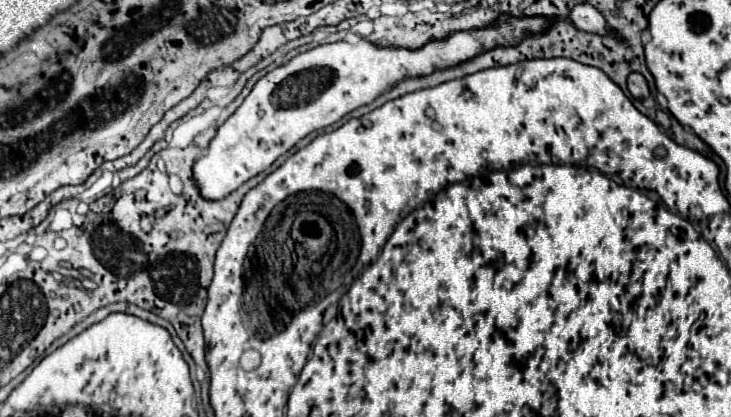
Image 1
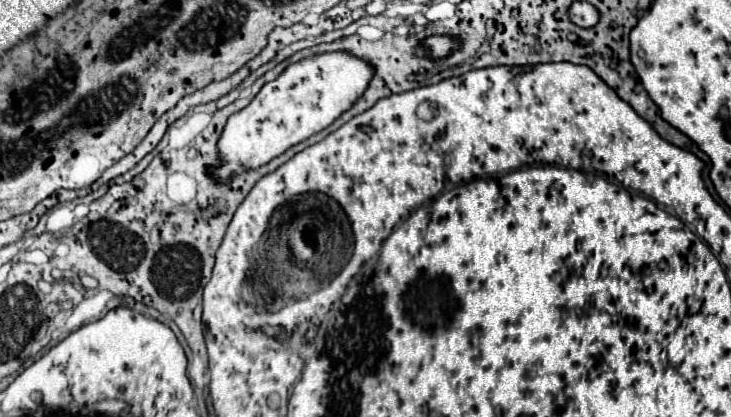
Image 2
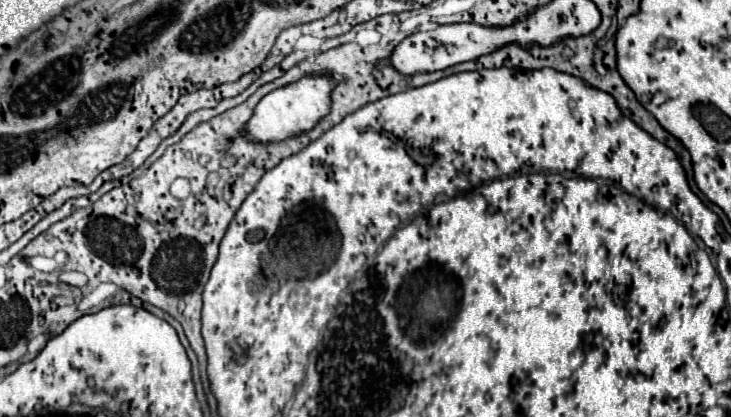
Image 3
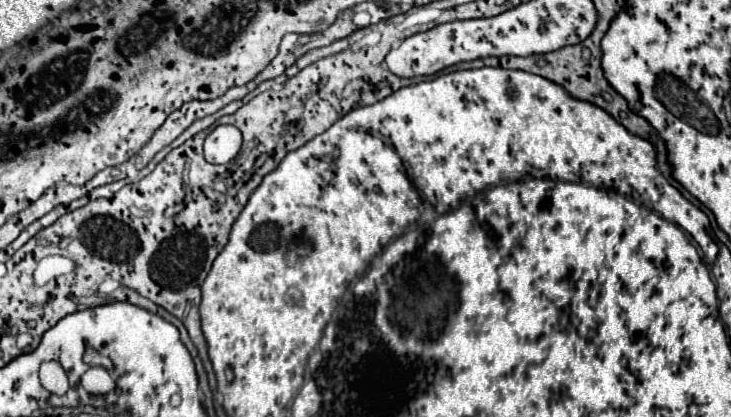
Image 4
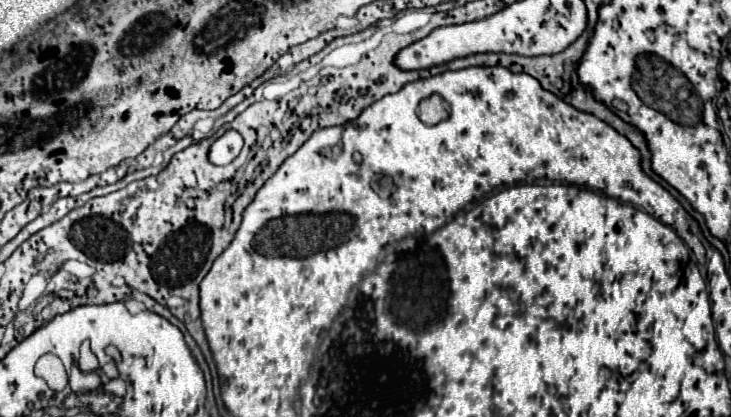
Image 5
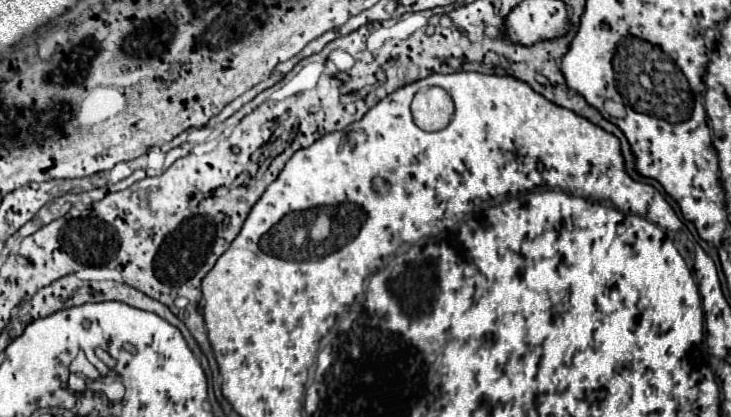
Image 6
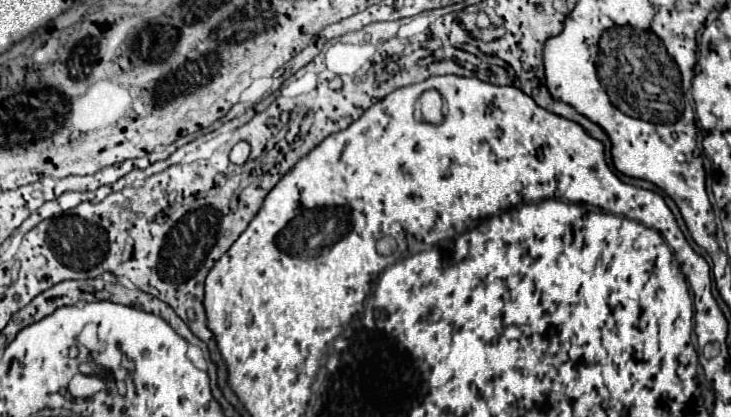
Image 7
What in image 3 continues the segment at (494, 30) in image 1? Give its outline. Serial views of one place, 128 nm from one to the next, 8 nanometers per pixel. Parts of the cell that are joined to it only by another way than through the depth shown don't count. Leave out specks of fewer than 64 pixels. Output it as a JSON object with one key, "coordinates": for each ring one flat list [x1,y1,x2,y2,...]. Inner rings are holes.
{"coordinates":[[306,76,302,80,298,80,296,84,278,88,274,92,270,92,268,96,264,96,254,114,252,120,248,122,248,138,258,140,258,142,278,142,284,140,288,136,294,136,296,132,306,132,310,128,314,128,316,120,320,120,322,116,328,114,330,108,330,90,334,88,334,80,326,78,326,76]]}

